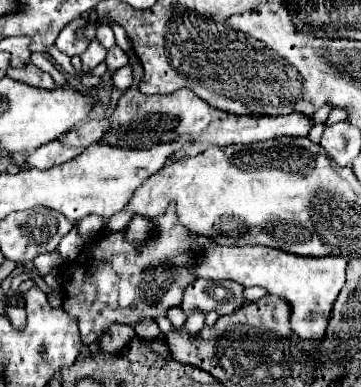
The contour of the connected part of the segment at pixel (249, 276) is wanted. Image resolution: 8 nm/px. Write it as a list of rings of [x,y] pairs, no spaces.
[[[217,243],[205,245],[205,249],[197,249],[189,257],[189,269],[195,277],[205,279],[231,279],[243,287],[263,287],[269,295],[277,295],[291,305],[291,329],[307,341],[315,345],[325,337],[325,329],[329,325],[329,313],[333,309],[333,301],[337,299],[343,283],[345,283],[345,257],[299,257],[293,253],[285,253],[273,247],[261,245],[245,245],[245,247],[223,247]]]

